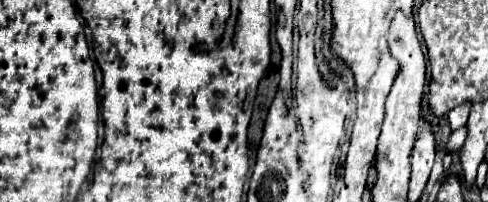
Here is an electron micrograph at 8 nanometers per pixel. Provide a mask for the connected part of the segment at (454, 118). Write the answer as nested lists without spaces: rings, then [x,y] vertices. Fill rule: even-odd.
[[[466,102],[466,104],[462,104],[462,106],[456,106],[456,108],[448,114],[448,124],[450,124],[450,130],[452,130],[452,132],[458,130],[458,128],[462,128],[462,126],[466,124],[468,112],[470,112],[470,102]]]

